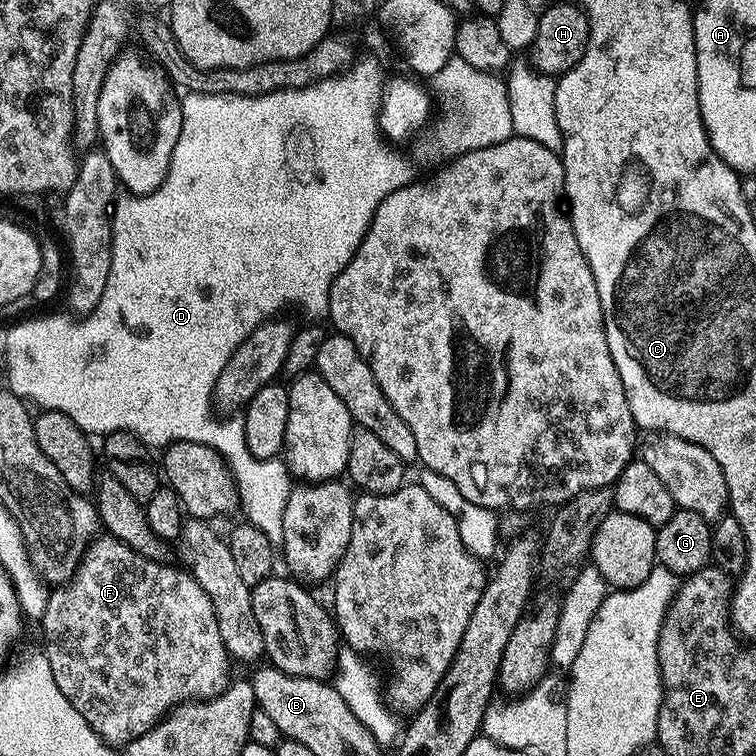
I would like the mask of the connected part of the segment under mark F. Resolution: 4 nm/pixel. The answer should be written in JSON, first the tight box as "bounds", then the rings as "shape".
{"bounds":[42,534,230,746],"shape":[[[100,534],[89,544],[88,551],[80,559],[75,574],[65,584],[53,587],[48,593],[42,627],[44,627],[44,636],[48,639],[46,655],[50,662],[50,670],[54,674],[54,682],[58,682],[58,690],[62,690],[62,694],[66,694],[66,698],[70,698],[74,710],[78,710],[78,714],[82,714],[82,718],[86,718],[86,722],[103,738],[105,744],[113,746],[129,744],[134,738],[149,732],[180,704],[213,700],[218,694],[222,694],[228,689],[230,657],[222,642],[222,634],[218,634],[218,618],[214,606],[210,602],[206,590],[202,590],[200,583],[191,574],[187,571],[179,572],[170,565],[171,563],[168,562],[148,560],[142,554],[130,550],[130,546],[114,539],[113,536]]]}

